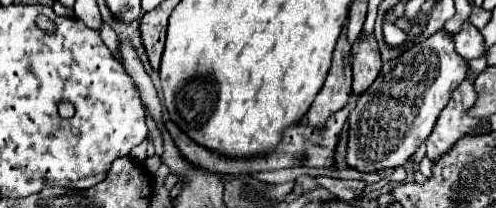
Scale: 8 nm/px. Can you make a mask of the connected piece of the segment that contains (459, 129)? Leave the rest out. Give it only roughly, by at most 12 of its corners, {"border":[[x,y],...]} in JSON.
{"border":[[469,78],[441,110],[427,156],[437,160],[461,136],[473,132],[479,118],[465,110],[475,102]]}

